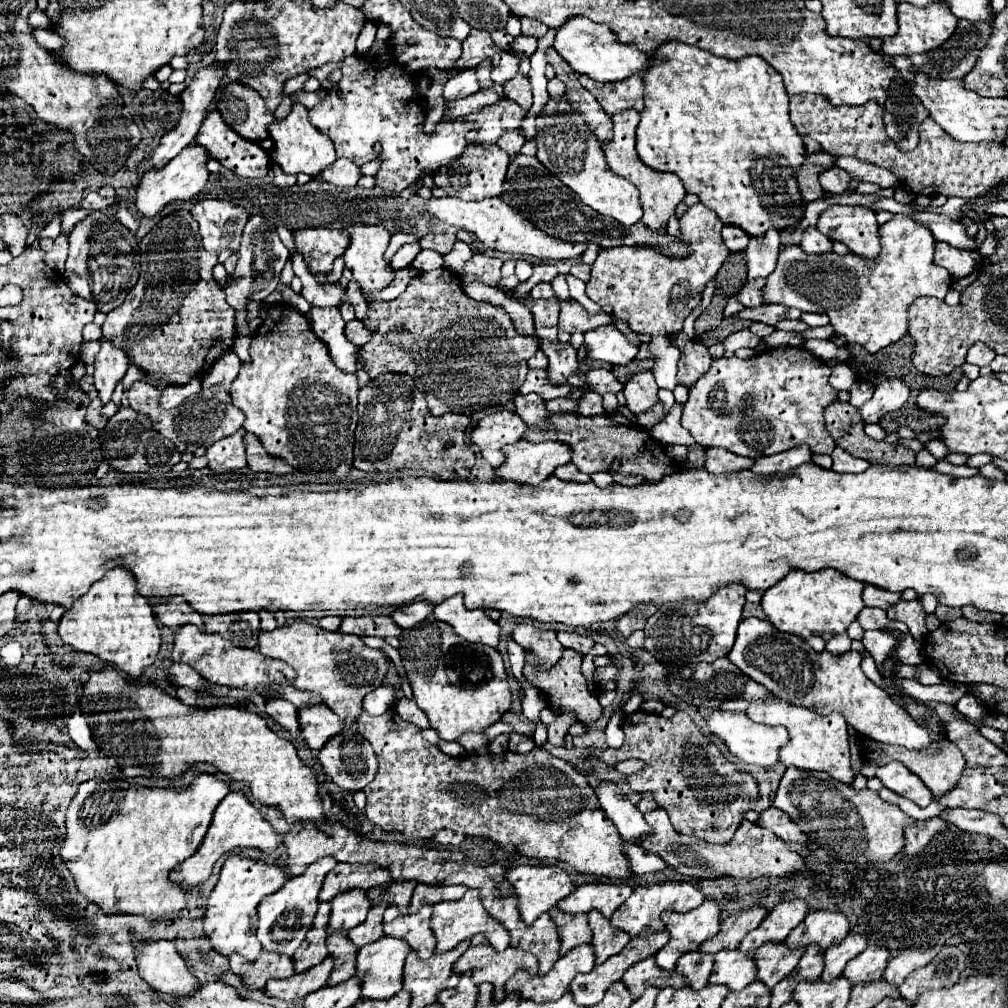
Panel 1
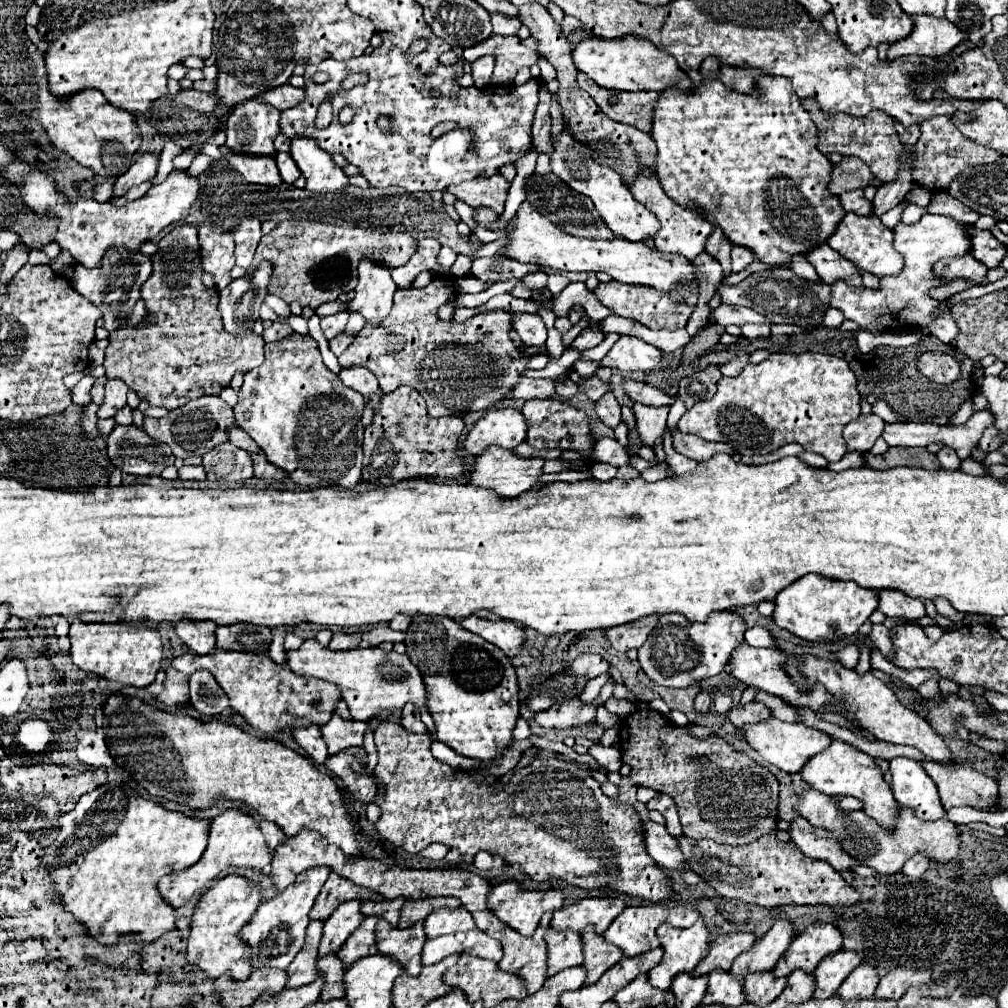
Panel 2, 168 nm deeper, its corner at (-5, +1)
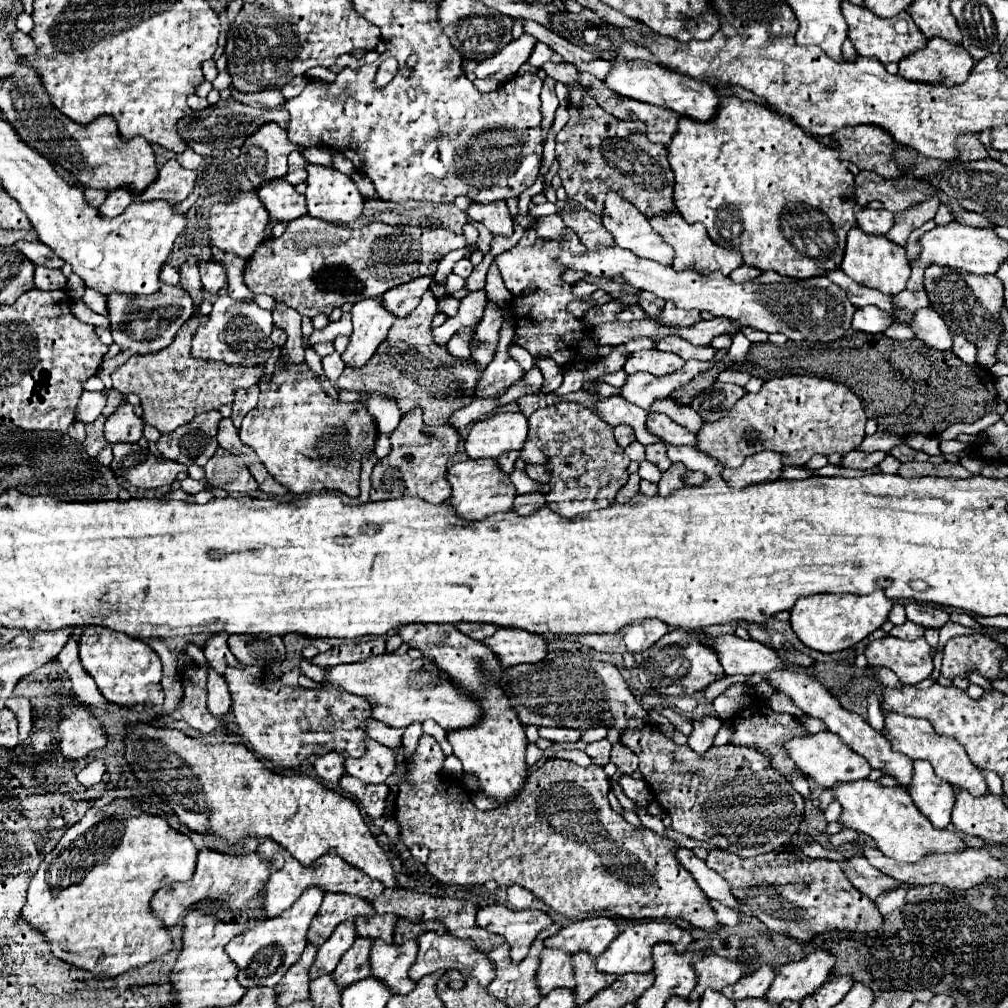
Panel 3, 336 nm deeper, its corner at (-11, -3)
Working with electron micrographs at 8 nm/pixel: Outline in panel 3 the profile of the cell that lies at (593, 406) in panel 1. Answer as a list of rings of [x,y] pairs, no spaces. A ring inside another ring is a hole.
[[[617,425],[617,427],[613,427],[613,433],[615,433],[615,439],[621,447],[627,447],[631,441],[635,441],[633,429],[629,425]]]

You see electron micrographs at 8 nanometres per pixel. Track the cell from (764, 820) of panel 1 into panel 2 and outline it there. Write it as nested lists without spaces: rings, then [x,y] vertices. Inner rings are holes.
[[[795,817],[791,823],[793,823],[793,829],[789,831],[791,839],[807,857],[827,861],[837,871],[853,871],[853,867],[861,865],[847,851],[843,851],[841,841],[835,837],[835,833],[811,827],[809,821],[803,817]]]

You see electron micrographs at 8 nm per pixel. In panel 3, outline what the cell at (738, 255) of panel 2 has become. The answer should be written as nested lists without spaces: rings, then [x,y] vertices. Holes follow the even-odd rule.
[[[741,265],[741,267],[737,267],[729,277],[733,279],[733,281],[737,281],[737,283],[743,283],[743,281],[749,281],[749,279],[755,279],[755,277],[759,277],[761,275],[761,271],[757,271],[755,267],[751,267],[751,265]]]

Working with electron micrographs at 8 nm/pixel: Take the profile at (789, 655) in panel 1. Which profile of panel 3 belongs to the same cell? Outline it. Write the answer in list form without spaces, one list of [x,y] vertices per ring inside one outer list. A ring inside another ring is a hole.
[[[883,713],[883,719],[885,719],[883,735],[887,735],[887,739],[891,741],[895,751],[901,751],[911,759],[929,761],[933,765],[933,771],[941,779],[945,779],[951,785],[957,785],[959,789],[967,789],[971,795],[987,793],[987,783],[985,783],[983,775],[979,773],[979,769],[975,765],[971,765],[965,749],[957,741],[943,737],[943,735],[937,735],[935,729],[929,725],[929,721],[905,717],[905,715],[897,715],[897,713]]]

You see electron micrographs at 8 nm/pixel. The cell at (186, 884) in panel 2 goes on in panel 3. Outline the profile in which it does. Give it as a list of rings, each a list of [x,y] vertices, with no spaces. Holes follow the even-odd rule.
[[[201,849],[195,875],[187,883],[173,883],[165,889],[159,889],[151,899],[151,907],[165,927],[177,925],[177,919],[181,917],[181,913],[203,899],[221,899],[231,909],[241,909],[265,887],[265,881],[269,879],[269,873],[271,873],[269,867],[271,867],[269,861],[257,851],[233,855],[233,853],[213,851],[213,849]]]

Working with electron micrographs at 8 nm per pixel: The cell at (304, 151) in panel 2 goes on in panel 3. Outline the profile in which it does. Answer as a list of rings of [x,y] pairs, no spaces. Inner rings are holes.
[[[307,163],[307,213],[325,221],[349,223],[363,211],[363,197],[351,177],[325,165]]]

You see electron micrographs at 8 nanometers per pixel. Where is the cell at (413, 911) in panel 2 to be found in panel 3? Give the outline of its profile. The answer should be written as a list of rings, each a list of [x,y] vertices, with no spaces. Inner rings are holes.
[[[399,919],[399,921],[397,921],[397,927],[395,927],[395,939],[393,939],[393,943],[401,945],[403,941],[417,939],[417,937],[423,935],[425,931],[433,931],[433,929],[439,929],[439,933],[441,933],[443,927],[445,927],[445,925],[441,925],[441,921],[421,921],[421,923],[413,923],[413,921],[403,921],[403,919]]]

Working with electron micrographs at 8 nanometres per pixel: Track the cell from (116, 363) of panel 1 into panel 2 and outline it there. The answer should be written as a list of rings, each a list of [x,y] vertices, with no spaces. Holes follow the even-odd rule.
[[[119,379],[107,381],[105,401],[103,401],[103,419],[115,417],[115,413],[127,405],[127,401],[125,401],[127,391],[129,389],[127,389],[127,385],[123,385],[123,381],[119,381]]]

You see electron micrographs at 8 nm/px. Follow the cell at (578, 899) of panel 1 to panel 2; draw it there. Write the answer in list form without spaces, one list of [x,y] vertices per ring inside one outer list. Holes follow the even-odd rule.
[[[621,897],[611,899],[581,899],[573,905],[565,905],[553,913],[551,927],[557,931],[583,931],[587,925],[595,929],[595,933],[605,933],[605,929],[613,923],[613,919],[625,909]]]

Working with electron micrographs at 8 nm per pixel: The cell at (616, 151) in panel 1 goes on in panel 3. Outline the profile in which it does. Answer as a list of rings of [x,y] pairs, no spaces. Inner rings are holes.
[[[661,213],[661,217],[649,217],[649,221],[651,221],[651,227],[657,233],[661,233],[665,237],[665,241],[675,249],[673,269],[681,271],[687,267],[695,267],[699,271],[721,271],[723,275],[729,275],[733,269],[737,269],[743,263],[741,253],[717,245],[715,241],[711,241],[711,237],[707,235],[703,225],[699,225],[699,223],[689,225],[687,221],[683,221],[683,217],[679,213]]]

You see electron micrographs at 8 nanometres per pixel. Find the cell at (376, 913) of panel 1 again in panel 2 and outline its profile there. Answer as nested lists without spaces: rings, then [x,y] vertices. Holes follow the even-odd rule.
[[[375,917],[365,919],[353,933],[351,937],[345,941],[345,945],[339,949],[339,959],[341,963],[349,969],[359,957],[367,957],[367,955],[375,955]]]

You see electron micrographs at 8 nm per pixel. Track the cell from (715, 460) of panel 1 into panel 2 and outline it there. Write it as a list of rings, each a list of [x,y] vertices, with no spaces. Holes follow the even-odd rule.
[[[677,427],[671,429],[671,439],[673,439],[673,449],[685,457],[691,457],[695,461],[707,461],[715,453],[729,453],[733,455],[731,447],[715,441],[705,441],[699,435],[685,435]]]

